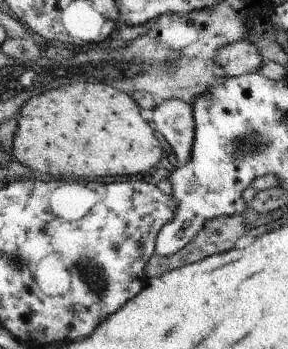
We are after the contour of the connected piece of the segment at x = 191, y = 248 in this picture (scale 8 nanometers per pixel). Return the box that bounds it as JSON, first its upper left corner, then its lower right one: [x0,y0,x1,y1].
[147,215,246,278]

